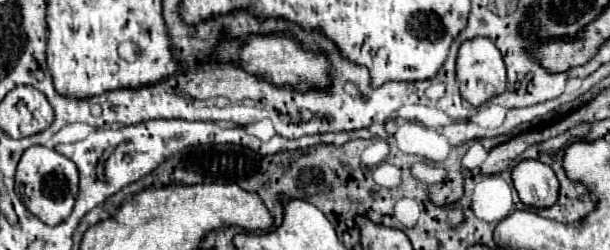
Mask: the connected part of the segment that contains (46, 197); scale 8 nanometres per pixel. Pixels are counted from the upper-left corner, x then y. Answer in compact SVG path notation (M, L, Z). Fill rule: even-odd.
M30 146L18 162L16 194L34 216L38 216L48 226L56 226L72 212L74 198L78 194L78 168L72 160L52 148Z

